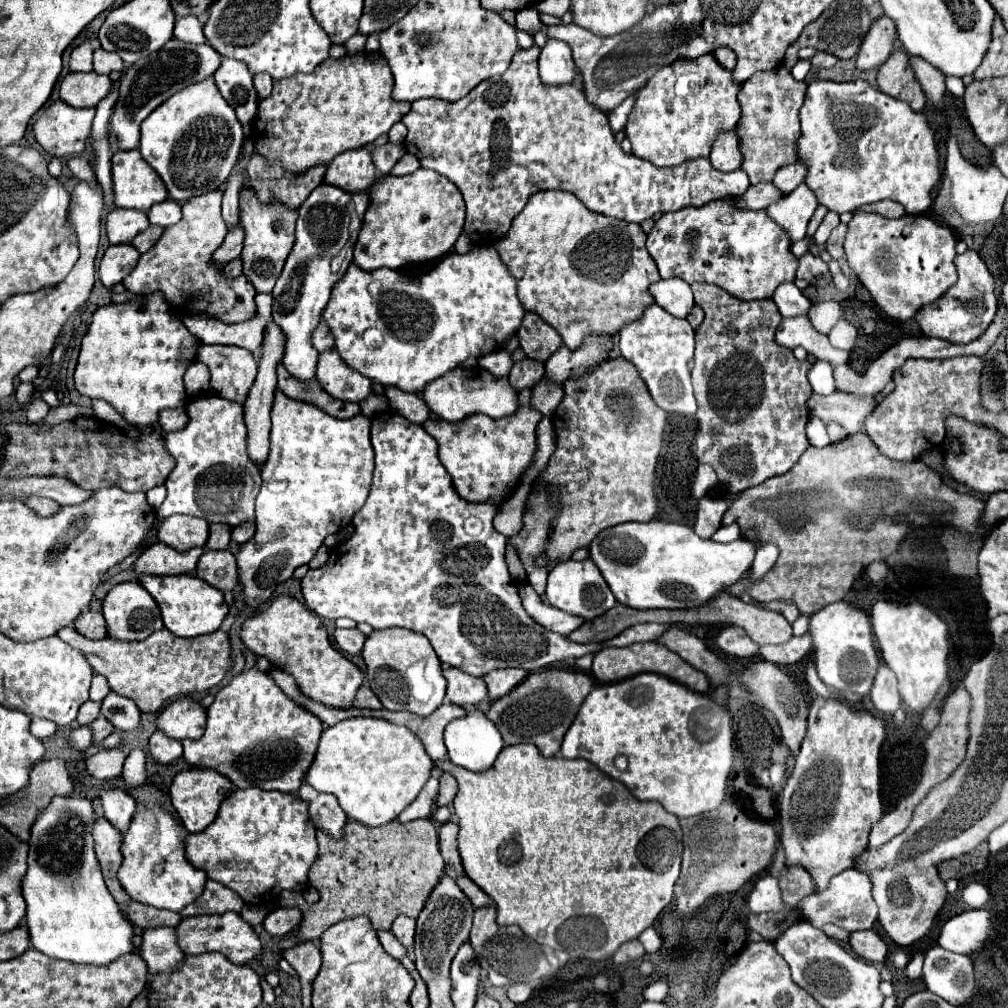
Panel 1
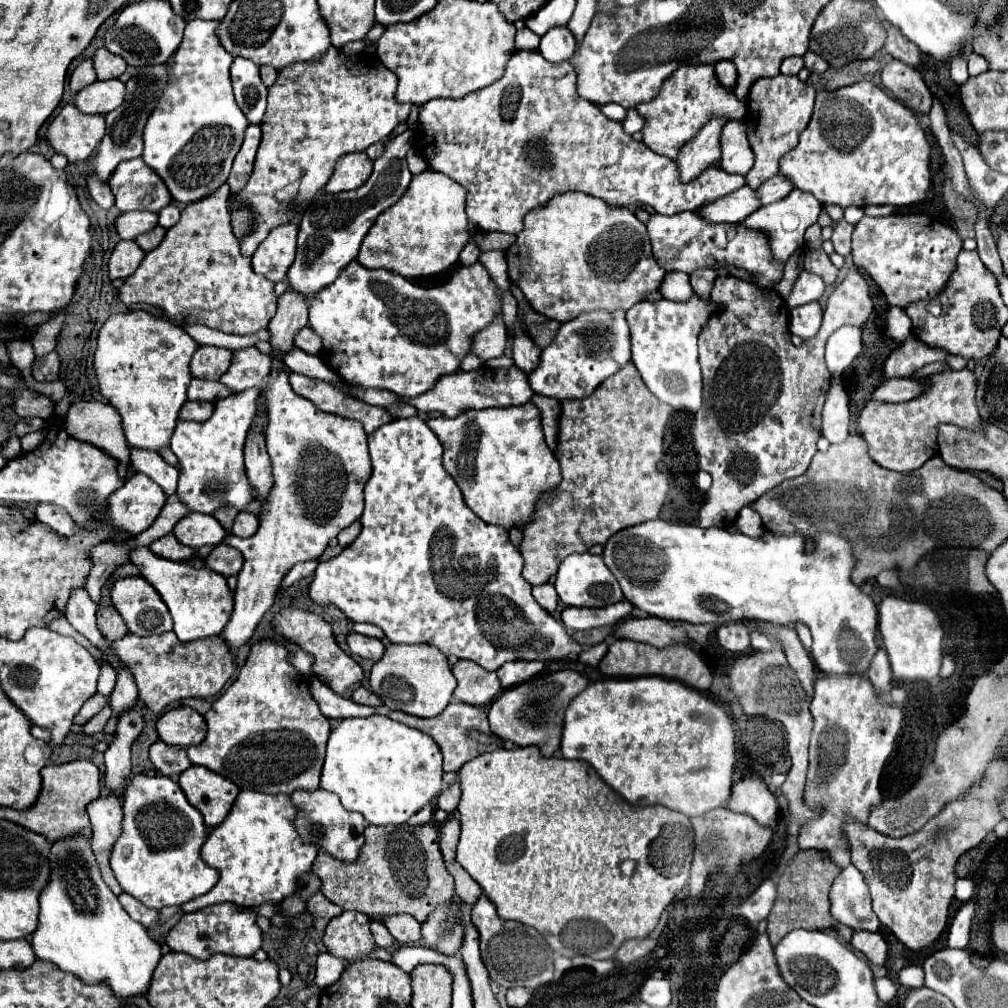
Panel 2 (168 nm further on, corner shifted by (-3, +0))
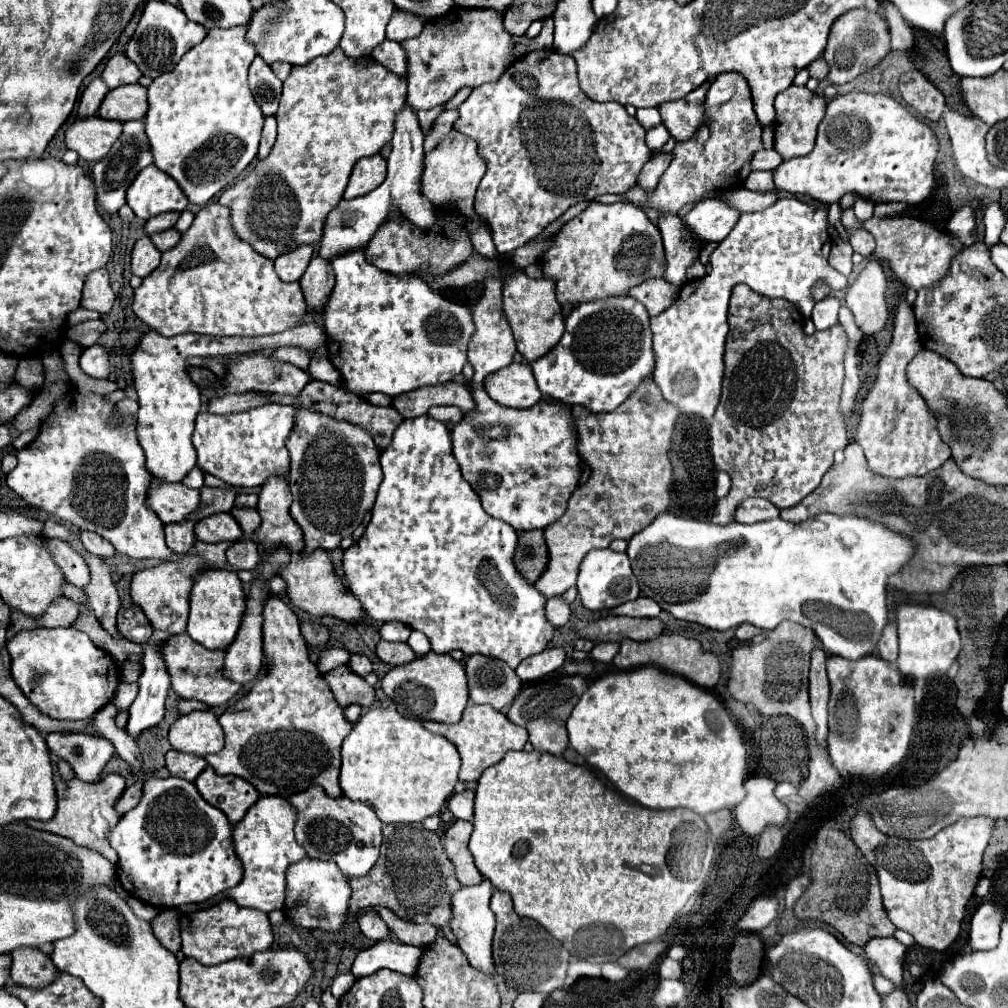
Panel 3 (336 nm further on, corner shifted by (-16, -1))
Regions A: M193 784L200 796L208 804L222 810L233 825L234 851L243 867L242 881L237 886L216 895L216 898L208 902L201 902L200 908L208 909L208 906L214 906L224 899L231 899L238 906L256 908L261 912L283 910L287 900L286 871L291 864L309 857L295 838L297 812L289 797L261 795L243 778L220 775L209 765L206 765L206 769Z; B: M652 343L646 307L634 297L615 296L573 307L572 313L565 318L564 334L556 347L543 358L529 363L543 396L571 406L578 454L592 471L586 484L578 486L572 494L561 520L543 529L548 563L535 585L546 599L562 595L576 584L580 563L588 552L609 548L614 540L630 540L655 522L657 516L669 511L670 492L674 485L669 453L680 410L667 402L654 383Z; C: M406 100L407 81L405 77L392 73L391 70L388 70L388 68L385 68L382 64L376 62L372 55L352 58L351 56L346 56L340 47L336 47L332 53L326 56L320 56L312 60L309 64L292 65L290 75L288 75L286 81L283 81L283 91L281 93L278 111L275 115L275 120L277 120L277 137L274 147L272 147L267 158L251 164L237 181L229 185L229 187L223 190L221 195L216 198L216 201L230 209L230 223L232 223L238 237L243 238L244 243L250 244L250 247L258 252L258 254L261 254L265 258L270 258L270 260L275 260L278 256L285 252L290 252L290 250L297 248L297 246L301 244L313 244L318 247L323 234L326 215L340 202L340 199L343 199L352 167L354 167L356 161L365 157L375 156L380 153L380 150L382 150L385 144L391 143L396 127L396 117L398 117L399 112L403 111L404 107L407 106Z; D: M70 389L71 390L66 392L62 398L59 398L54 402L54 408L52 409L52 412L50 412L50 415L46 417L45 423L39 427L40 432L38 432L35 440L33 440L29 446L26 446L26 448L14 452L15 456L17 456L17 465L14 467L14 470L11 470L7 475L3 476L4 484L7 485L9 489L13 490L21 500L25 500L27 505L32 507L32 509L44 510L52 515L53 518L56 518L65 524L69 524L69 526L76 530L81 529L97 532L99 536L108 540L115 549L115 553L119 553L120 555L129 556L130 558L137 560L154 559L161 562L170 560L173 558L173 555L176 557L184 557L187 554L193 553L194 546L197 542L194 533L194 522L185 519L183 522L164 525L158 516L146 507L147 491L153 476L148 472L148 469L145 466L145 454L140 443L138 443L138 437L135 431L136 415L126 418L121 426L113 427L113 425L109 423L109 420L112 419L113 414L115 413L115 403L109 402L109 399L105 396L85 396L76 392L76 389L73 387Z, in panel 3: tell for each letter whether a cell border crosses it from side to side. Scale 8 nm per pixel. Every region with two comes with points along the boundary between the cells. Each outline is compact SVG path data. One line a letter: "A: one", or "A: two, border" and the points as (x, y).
A: two, border (261, 795), (246, 811), (233, 825)
B: two, border (652, 377), (646, 377), (614, 409), (595, 412), (580, 403), (571, 406)
C: one
D: two, border (164, 525), (165, 545), (172, 555)

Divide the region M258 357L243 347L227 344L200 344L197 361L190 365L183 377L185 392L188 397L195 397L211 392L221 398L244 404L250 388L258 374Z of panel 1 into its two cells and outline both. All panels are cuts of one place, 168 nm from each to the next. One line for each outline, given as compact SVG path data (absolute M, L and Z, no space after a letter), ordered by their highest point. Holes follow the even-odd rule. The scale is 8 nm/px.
M229 343L200 344L197 360L210 370L209 392L244 404L258 374L257 355Z
M198 362L192 363L190 368L185 371L183 377L185 392L188 397L195 397L209 392L209 384L211 379L210 370L205 363Z

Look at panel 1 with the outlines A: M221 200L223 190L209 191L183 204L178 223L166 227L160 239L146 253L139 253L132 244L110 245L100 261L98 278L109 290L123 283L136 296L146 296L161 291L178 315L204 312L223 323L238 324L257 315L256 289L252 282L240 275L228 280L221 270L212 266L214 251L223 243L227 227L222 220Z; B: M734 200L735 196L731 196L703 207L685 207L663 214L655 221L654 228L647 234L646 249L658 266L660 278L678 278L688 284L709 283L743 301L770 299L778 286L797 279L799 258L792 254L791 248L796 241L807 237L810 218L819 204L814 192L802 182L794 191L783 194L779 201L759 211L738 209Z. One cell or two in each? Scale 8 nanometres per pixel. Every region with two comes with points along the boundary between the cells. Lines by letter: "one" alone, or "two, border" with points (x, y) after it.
A: two, border (141, 254), (135, 266), (123, 279), (123, 282)
B: two, border (766, 209), (767, 214), (783, 229), (793, 243)

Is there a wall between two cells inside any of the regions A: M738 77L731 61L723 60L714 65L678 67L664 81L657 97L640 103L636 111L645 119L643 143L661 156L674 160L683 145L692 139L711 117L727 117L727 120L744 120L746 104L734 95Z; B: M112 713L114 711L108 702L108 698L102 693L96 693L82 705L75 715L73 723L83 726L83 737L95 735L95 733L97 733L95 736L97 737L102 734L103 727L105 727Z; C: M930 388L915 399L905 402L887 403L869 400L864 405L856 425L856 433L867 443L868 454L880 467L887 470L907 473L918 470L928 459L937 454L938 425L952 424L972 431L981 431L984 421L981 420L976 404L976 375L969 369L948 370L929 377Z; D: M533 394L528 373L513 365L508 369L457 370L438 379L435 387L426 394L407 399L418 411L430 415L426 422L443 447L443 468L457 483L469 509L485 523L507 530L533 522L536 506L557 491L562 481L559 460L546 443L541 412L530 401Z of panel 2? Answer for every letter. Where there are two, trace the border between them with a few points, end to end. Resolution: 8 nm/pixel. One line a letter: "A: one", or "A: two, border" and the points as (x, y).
A: two, border (714, 66), (713, 70), (716, 80), (725, 89), (732, 91)
B: two, border (108, 702), (95, 714), (82, 725)
C: one
D: two, border (529, 399), (527, 402), (519, 405), (471, 408), (451, 417), (439, 414), (430, 415)

